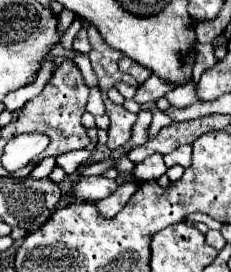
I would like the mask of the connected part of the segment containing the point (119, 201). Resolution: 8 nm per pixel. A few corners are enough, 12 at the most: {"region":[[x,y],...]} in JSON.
{"region":[[122,183],[112,197],[92,201],[100,217],[114,217],[138,189]]}

